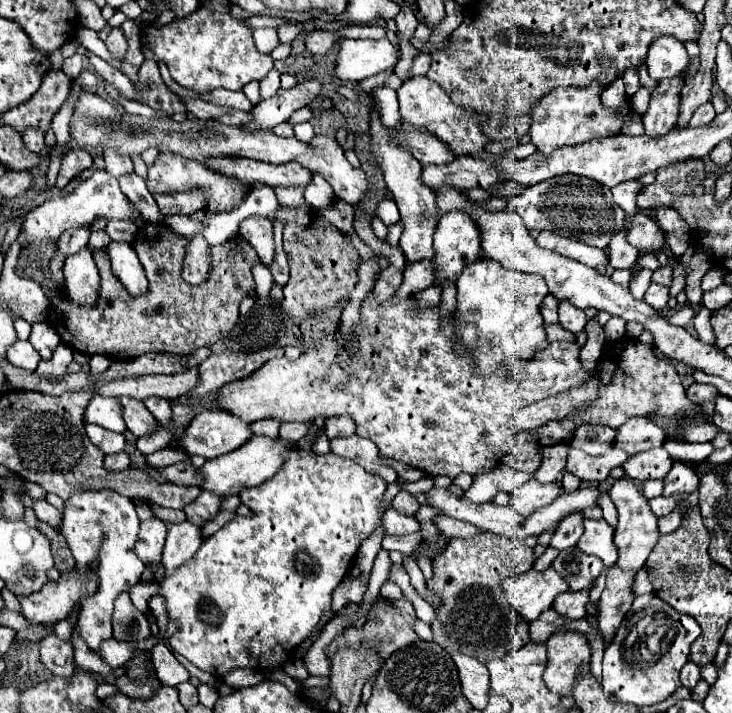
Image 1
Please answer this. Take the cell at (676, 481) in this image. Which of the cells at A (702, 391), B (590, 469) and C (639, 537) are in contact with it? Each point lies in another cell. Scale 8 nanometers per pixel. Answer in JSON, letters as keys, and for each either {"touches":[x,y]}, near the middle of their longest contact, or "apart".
{"A":"apart","B":"apart","C":"apart"}

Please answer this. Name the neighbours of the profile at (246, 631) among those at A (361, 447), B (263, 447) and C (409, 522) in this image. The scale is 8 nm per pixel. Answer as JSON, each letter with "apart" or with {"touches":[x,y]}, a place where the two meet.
{"A":{"touches":[360,465]},"B":{"touches":[271,475]},"C":{"touches":[381,516]}}

